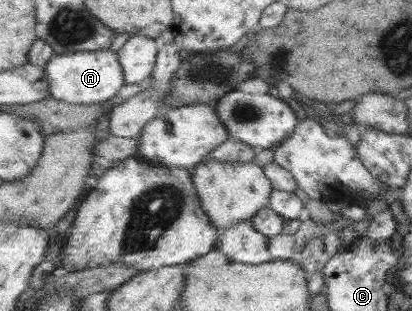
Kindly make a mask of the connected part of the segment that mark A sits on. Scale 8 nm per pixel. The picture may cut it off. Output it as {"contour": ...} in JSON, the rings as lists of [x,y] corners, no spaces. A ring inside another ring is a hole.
{"contour":[[[78,51],[74,54],[55,53],[44,66],[54,98],[70,104],[98,105],[114,98],[126,84],[125,71],[116,51]]]}

